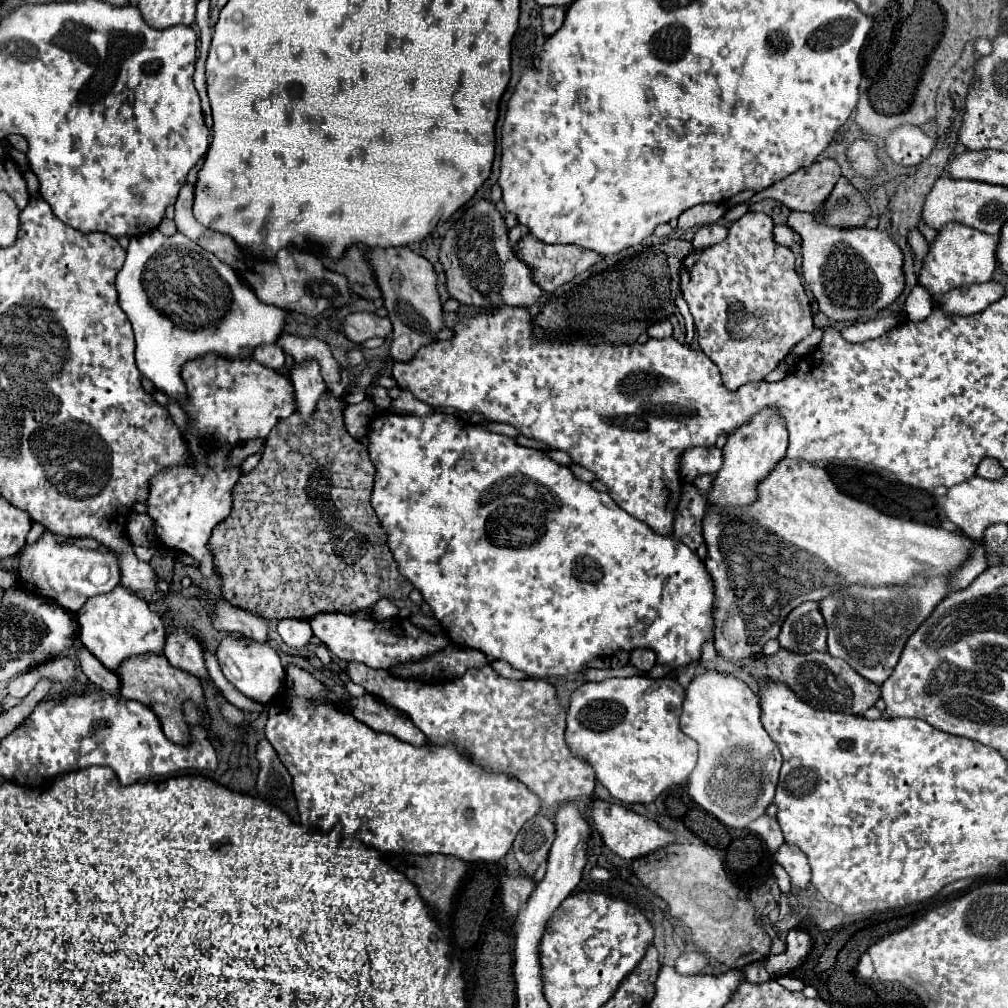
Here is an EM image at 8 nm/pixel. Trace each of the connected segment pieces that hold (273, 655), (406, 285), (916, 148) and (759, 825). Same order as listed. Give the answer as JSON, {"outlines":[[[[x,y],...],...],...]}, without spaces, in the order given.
{"outlines":[[[[225,636],[217,648],[217,658],[219,658],[219,666],[221,672],[225,674],[225,678],[239,690],[243,692],[247,698],[267,704],[273,698],[277,698],[281,694],[281,690],[285,688],[285,670],[279,662],[279,654],[275,652],[275,648],[269,642],[251,642],[249,638],[233,638],[233,636]]],[[[407,246],[401,248],[369,248],[367,262],[379,284],[383,306],[393,324],[389,356],[395,362],[407,362],[425,344],[435,342],[435,334],[443,328],[443,306],[437,294],[437,276],[433,266]]],[[[899,126],[885,138],[885,154],[901,166],[921,164],[933,148],[935,140],[917,126]]],[[[763,814],[763,816],[759,816],[757,820],[753,820],[753,822],[749,824],[749,828],[767,842],[767,848],[769,848],[771,852],[777,852],[777,848],[785,842],[785,840],[783,840],[783,832],[781,832],[781,828],[779,828],[779,824],[777,824],[777,820],[775,820],[773,816]]]]}

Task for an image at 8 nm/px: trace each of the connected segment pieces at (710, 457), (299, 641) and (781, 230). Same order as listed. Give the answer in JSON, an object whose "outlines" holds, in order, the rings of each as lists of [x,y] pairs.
{"outlines":[[[[695,446],[691,450],[683,452],[681,458],[681,478],[685,482],[691,482],[695,476],[701,474],[717,474],[721,468],[721,448],[719,446],[711,446],[711,448],[701,448]]],[[[281,620],[277,630],[279,630],[279,636],[283,638],[283,642],[291,648],[307,646],[309,638],[313,636],[313,632],[305,620]]],[[[776,225],[773,230],[774,240],[786,247],[801,243],[801,237],[786,225]]]]}

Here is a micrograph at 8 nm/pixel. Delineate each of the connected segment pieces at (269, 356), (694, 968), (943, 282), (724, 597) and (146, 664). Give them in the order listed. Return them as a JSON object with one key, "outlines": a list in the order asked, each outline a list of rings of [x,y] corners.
{"outlines":[[[[263,344],[263,346],[257,346],[253,350],[253,358],[257,362],[261,362],[263,366],[269,366],[273,370],[279,370],[285,362],[285,354],[283,350],[277,346],[277,344]]],[[[689,952],[689,954],[681,954],[675,970],[679,974],[701,974],[703,968],[707,966],[707,956],[701,952]]],[[[947,224],[937,230],[935,240],[929,244],[929,252],[923,260],[923,268],[919,272],[919,284],[929,290],[931,296],[945,294],[953,288],[965,286],[965,284],[979,284],[989,282],[991,274],[997,268],[997,236],[977,232],[963,224]]],[[[787,456],[765,482],[759,482],[759,498],[751,506],[719,510],[719,506],[707,504],[703,538],[707,542],[705,568],[715,586],[715,648],[727,660],[745,660],[759,654],[763,644],[779,634],[787,614],[807,600],[821,600],[851,584],[897,586],[915,574],[949,574],[963,566],[973,546],[959,532],[887,516],[875,506],[839,492],[823,468]]],[[[143,654],[143,656],[127,658],[115,670],[115,674],[119,676],[123,698],[131,698],[131,700],[139,700],[139,702],[147,704],[157,714],[157,718],[161,720],[163,732],[169,740],[173,740],[177,744],[189,742],[189,726],[185,724],[183,702],[193,700],[195,704],[205,706],[203,688],[193,674],[187,674],[185,670],[171,666],[163,654]]]]}

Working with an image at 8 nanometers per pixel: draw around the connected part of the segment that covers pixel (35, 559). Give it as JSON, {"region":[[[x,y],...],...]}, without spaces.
{"region":[[[49,530],[33,544],[25,546],[19,556],[19,580],[29,592],[59,602],[69,612],[77,612],[91,596],[107,594],[119,584],[119,562],[113,550],[87,538],[61,540]]]}

